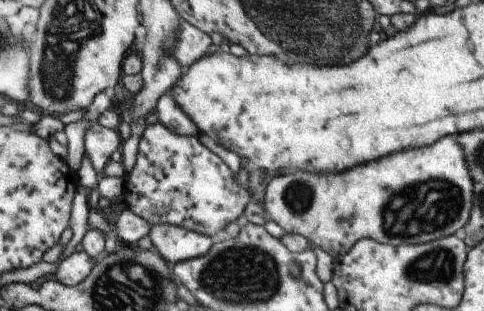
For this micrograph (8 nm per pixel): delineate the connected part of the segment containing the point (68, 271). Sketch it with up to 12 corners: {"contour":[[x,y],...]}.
{"contour":[[86,250],[75,251],[59,264],[56,279],[80,285],[96,262]]}

